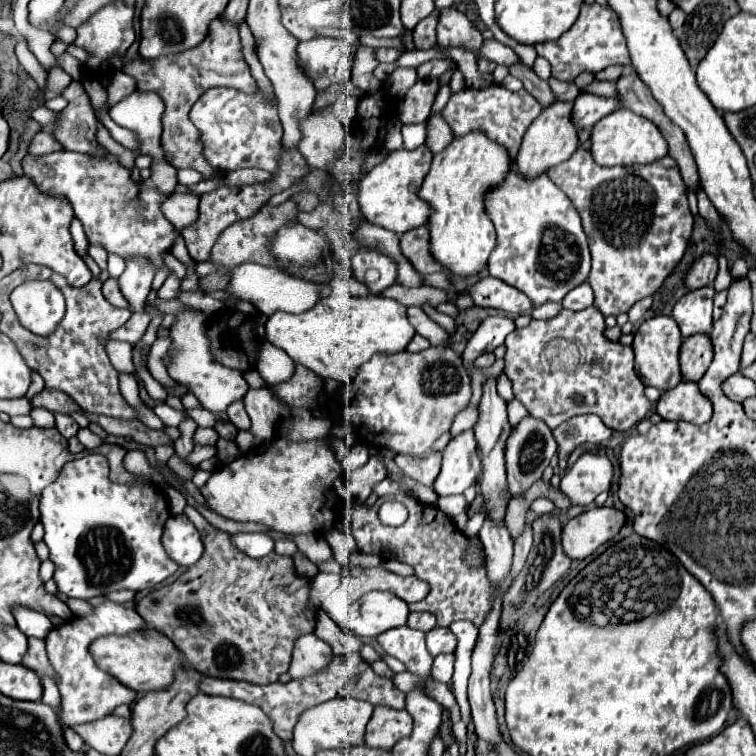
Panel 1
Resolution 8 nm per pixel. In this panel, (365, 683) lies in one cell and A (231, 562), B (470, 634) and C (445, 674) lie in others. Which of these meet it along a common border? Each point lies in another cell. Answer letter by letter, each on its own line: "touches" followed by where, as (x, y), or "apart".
A: touches (239, 680)
B: apart
C: apart

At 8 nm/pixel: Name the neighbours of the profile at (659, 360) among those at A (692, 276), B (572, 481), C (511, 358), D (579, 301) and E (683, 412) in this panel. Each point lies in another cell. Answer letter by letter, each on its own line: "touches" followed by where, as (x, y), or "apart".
A: apart
B: apart
C: touches (635, 367)
D: apart
E: touches (673, 387)

